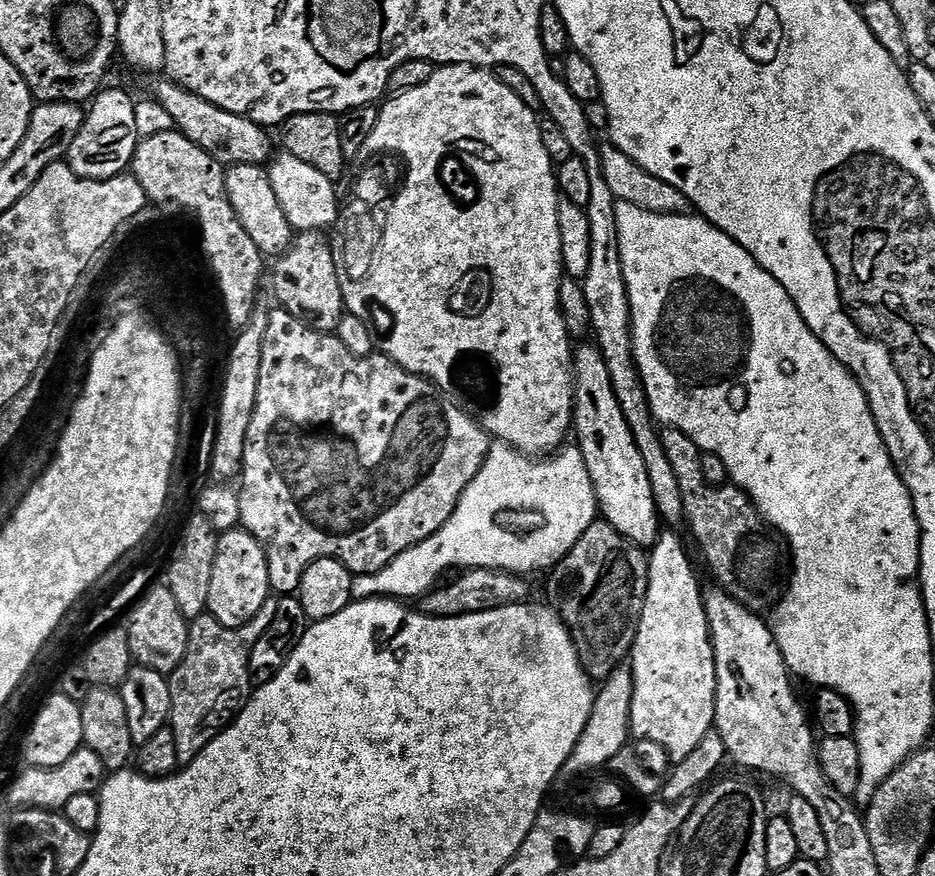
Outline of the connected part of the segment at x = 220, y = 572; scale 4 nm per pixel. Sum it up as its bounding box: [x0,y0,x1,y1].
[210,526,272,628]

